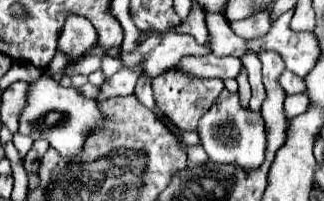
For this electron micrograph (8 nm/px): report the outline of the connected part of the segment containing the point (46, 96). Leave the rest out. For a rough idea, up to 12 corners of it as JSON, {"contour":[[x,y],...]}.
{"contour":[[57,53],[29,83],[19,133],[77,155],[103,119],[97,101],[51,74]]}

